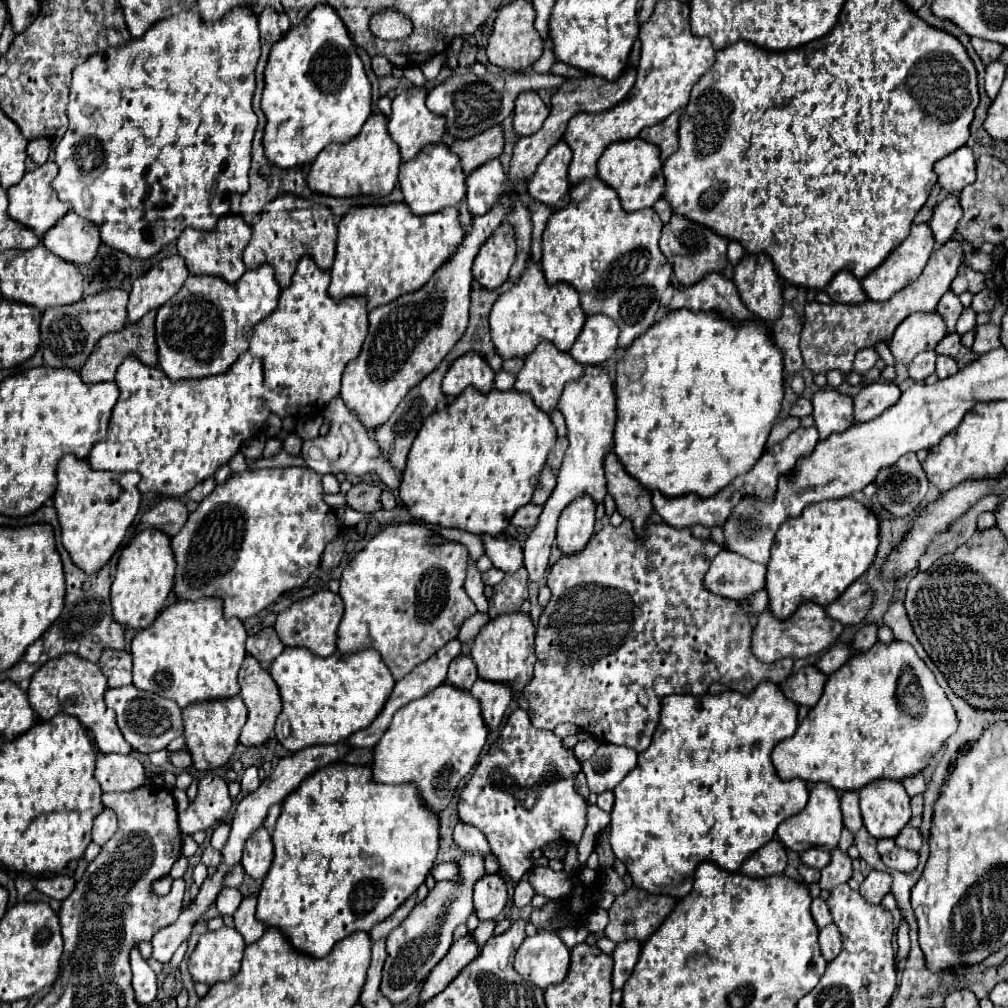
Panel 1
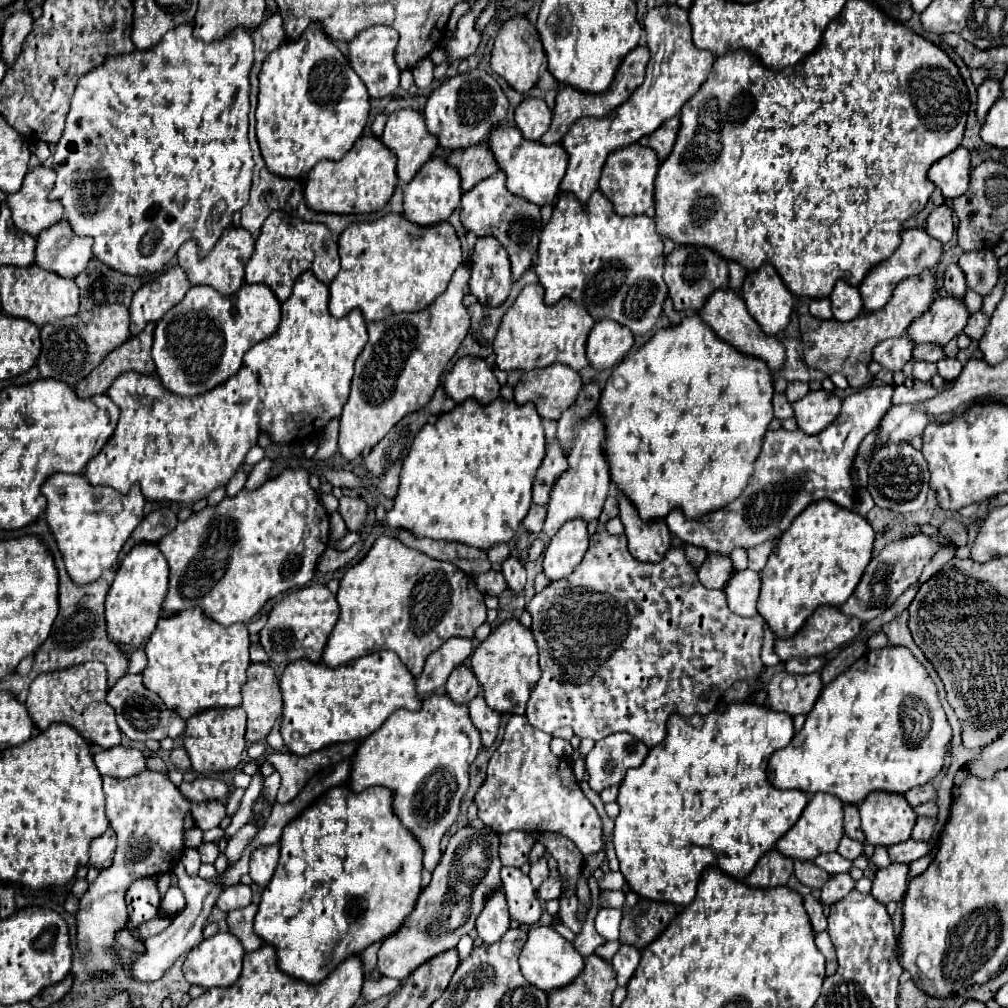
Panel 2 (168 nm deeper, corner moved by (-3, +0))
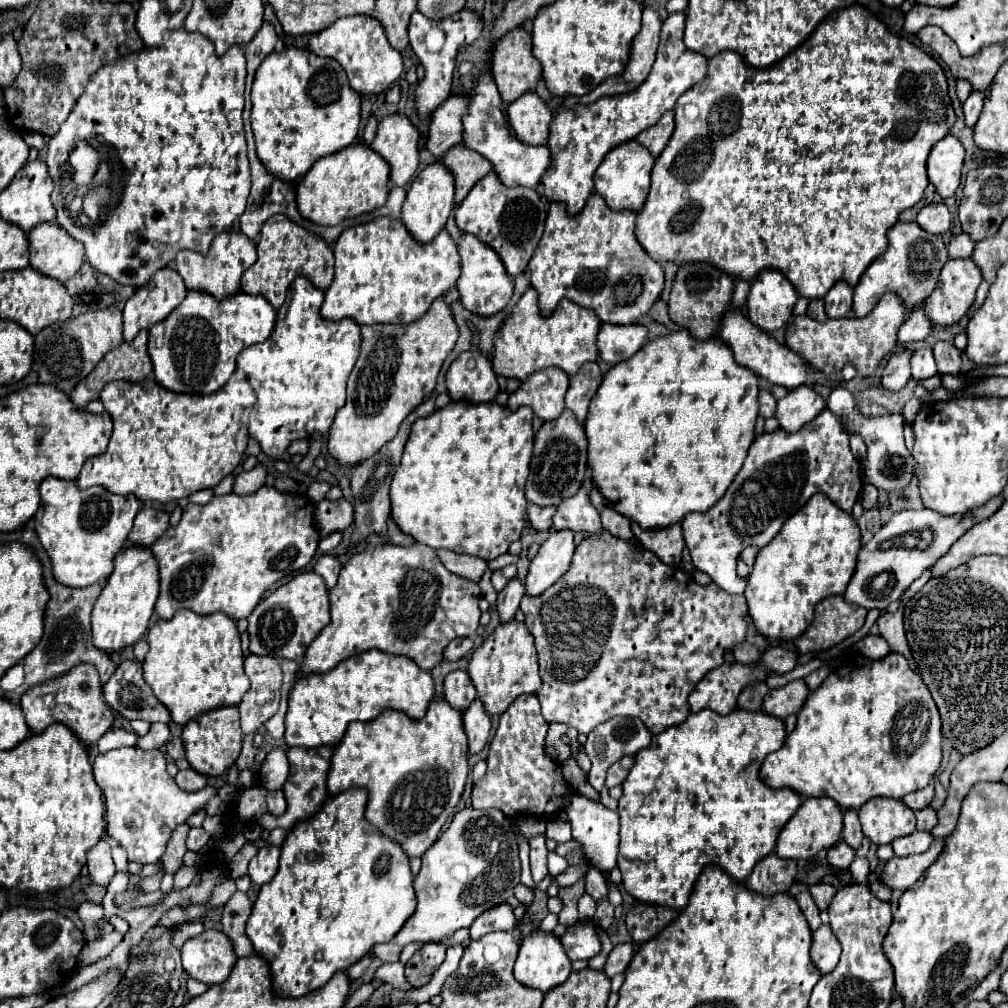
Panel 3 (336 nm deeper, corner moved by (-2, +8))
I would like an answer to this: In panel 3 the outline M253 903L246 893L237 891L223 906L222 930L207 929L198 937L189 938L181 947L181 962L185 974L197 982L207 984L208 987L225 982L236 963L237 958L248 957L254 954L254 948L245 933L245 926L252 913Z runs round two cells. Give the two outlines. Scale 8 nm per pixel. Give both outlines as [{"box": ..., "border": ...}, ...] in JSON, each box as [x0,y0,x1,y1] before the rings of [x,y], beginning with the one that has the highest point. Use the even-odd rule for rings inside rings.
[{"box":[222,891,254,958],"border":[[[237,891],[231,896],[228,903],[223,906],[222,930],[232,942],[233,952],[237,958],[248,957],[254,954],[254,948],[245,933],[245,926],[252,913],[253,903],[246,893]]]},{"box":[181,930,236,987],"border":[[[204,930],[181,947],[185,974],[208,987],[225,982],[236,960],[232,942],[218,930]]]}]

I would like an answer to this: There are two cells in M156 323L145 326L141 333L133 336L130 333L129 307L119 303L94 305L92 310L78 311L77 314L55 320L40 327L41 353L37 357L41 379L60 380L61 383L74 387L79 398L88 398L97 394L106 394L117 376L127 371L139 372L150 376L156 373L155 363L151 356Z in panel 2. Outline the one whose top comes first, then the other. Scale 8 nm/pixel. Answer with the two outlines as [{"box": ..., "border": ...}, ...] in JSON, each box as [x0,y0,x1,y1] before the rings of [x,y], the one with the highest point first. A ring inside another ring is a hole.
[{"box":[37,303,131,387],"border":[[[119,303],[94,305],[92,310],[78,311],[77,314],[55,320],[40,327],[41,353],[37,357],[41,379],[60,380],[61,383],[76,387],[85,379],[105,355],[112,352],[131,337],[129,307]]]},{"box":[74,323,156,398],"border":[[[156,323],[145,326],[141,333],[129,338],[120,347],[115,348],[104,361],[93,368],[88,376],[74,387],[79,398],[88,398],[97,394],[106,394],[117,376],[127,371],[139,372],[150,376],[156,373],[151,356]]]}]

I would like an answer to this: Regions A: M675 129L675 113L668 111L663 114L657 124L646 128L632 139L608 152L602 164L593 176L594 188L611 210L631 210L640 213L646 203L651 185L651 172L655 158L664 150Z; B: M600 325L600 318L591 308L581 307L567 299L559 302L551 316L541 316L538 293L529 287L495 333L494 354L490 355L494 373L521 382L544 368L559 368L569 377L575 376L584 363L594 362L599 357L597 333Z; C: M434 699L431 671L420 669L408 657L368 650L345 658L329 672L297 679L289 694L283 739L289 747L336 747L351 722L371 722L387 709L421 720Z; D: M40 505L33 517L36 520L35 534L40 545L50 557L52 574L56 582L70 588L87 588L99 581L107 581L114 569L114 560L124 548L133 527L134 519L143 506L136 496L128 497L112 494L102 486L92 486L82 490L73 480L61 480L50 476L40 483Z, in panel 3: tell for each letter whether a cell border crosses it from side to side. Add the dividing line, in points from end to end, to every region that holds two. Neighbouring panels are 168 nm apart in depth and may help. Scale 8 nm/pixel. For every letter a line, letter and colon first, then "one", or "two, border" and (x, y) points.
A: two, border (635, 138), (645, 147), (654, 158)
B: one
C: one
D: one

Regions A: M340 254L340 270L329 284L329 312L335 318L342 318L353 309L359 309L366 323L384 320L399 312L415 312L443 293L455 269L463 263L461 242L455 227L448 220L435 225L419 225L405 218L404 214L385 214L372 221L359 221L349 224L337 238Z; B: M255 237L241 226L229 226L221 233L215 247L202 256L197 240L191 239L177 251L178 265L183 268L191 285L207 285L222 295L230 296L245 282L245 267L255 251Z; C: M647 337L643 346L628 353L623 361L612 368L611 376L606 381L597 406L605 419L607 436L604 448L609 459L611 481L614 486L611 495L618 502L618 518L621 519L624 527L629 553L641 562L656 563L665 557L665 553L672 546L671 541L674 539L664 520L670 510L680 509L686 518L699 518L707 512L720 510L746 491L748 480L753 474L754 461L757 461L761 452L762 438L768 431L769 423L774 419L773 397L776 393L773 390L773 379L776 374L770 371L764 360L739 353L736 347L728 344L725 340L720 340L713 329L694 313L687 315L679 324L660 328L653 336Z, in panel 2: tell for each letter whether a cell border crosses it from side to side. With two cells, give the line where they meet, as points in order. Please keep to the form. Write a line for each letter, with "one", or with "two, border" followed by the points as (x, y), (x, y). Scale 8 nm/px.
A: one
B: one
C: two, border (614, 488), (617, 488), (632, 503), (644, 519), (663, 518)

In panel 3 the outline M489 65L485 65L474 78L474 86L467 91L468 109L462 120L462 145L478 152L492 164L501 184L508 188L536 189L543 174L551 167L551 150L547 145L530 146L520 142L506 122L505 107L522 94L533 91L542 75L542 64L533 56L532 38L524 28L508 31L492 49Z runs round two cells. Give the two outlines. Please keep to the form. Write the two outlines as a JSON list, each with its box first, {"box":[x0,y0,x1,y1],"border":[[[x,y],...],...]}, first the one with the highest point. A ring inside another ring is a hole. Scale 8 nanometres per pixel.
[{"box":[489,27,542,106],"border":[[[519,27],[508,31],[503,39],[495,44],[491,53],[492,58],[489,66],[491,67],[493,82],[495,82],[500,99],[505,106],[518,100],[522,94],[535,89],[537,83],[541,80],[542,64],[533,56],[531,34],[524,28]]]},{"box":[462,65,551,189],"border":[[[485,65],[474,78],[474,86],[467,91],[468,109],[462,120],[462,145],[478,152],[492,164],[492,169],[501,184],[508,188],[525,187],[536,189],[543,179],[543,174],[551,167],[551,150],[547,145],[530,146],[520,142],[514,130],[506,122],[505,104],[496,89],[491,67]]]}]

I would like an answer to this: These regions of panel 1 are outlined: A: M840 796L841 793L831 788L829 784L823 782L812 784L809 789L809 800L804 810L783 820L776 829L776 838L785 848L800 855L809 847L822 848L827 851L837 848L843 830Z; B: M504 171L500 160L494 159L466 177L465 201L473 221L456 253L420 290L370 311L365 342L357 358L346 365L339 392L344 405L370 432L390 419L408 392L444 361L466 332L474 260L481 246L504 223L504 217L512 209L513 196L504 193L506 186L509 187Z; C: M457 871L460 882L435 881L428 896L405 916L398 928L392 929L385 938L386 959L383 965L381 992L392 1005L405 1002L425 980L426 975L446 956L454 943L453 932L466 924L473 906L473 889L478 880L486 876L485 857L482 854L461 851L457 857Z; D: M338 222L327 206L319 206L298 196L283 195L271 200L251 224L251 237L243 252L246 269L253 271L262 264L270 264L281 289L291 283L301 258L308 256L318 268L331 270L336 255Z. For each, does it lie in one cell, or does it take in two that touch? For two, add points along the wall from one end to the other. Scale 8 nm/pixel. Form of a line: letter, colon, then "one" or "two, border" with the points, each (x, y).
A: one
B: two, border (505, 194), (484, 214), (473, 217)
C: one
D: one

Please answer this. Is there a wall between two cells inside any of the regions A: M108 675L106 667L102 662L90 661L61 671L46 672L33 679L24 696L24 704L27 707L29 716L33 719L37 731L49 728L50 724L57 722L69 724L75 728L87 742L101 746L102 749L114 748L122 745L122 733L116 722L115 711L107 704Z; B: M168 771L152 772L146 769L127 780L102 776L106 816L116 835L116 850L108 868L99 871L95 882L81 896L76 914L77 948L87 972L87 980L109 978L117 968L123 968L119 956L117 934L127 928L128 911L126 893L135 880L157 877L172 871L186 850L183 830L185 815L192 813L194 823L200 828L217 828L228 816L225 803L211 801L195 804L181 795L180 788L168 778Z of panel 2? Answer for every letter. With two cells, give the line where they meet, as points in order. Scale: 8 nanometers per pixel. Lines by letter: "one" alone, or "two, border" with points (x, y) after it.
A: one
B: one

